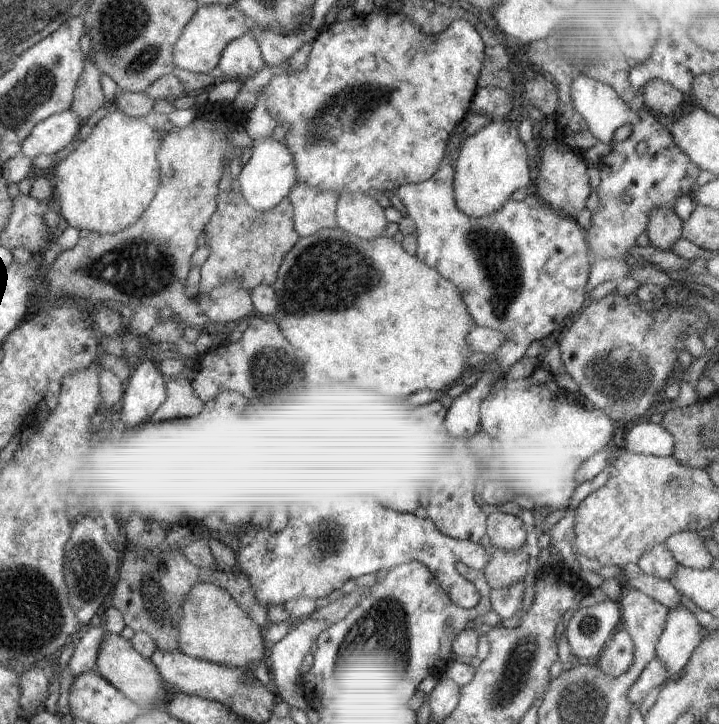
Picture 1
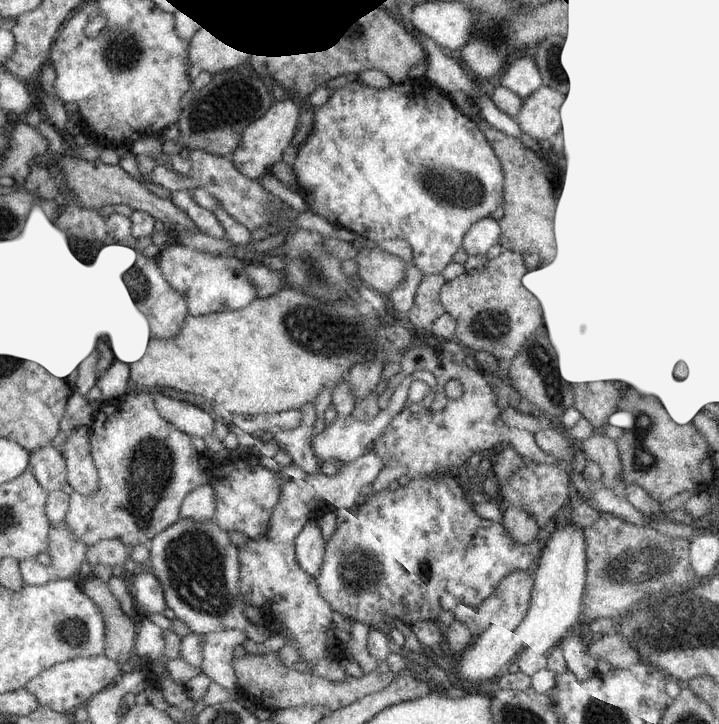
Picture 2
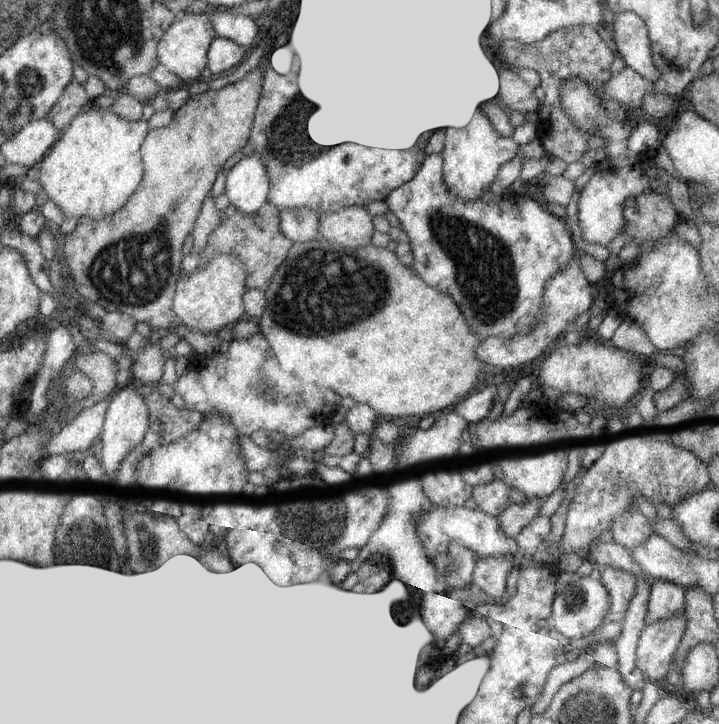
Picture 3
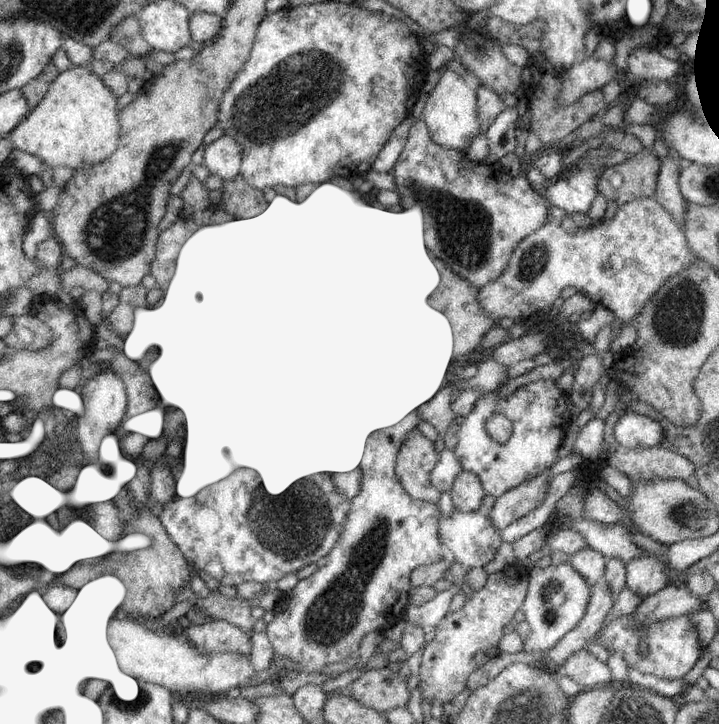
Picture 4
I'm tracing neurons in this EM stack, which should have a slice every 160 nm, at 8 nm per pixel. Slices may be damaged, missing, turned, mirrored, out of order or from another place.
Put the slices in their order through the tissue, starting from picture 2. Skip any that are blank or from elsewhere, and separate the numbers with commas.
2, 4, 3, 1

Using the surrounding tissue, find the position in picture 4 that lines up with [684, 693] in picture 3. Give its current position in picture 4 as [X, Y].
[657, 683]

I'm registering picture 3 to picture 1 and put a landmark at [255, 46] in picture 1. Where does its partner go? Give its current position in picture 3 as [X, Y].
[242, 46]

